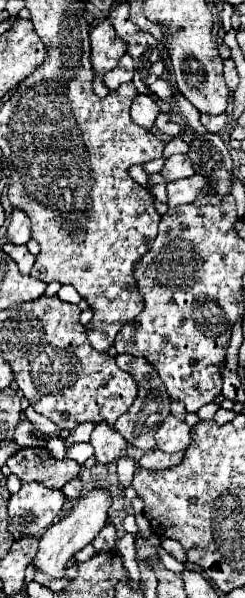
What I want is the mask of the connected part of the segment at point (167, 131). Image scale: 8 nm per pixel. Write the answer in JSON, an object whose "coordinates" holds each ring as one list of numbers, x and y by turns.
{"coordinates":[[160,115,160,117,156,119,156,127,158,127,160,133,164,133,164,135,168,135,168,137,180,135,180,127,178,127,176,123,168,121,168,115]]}

